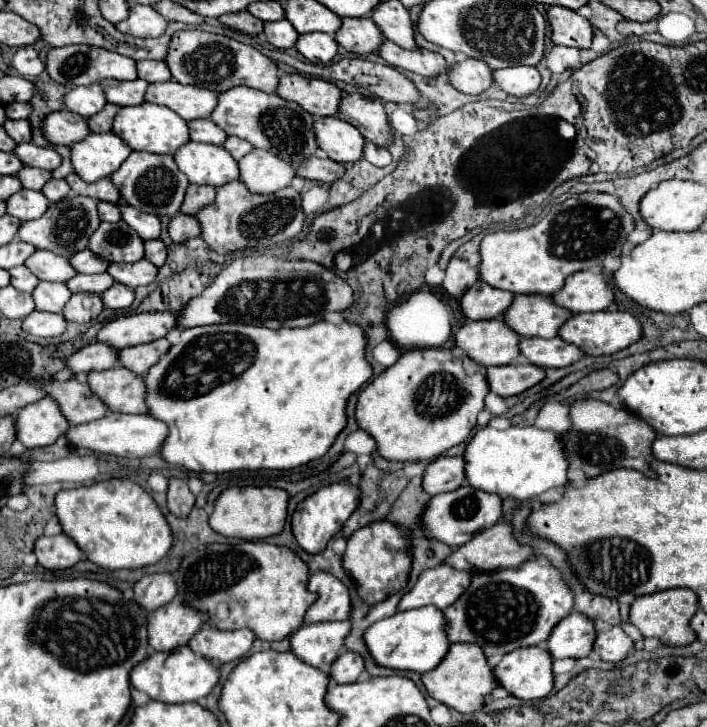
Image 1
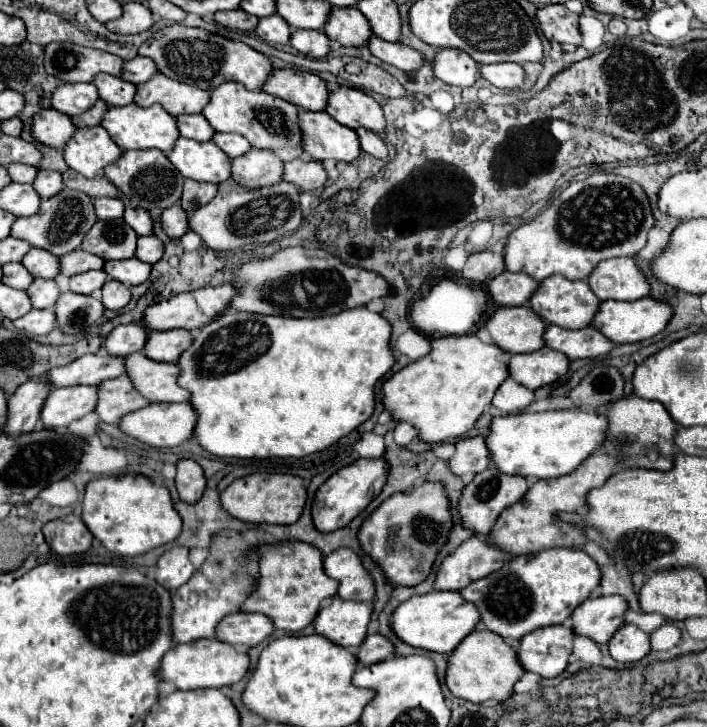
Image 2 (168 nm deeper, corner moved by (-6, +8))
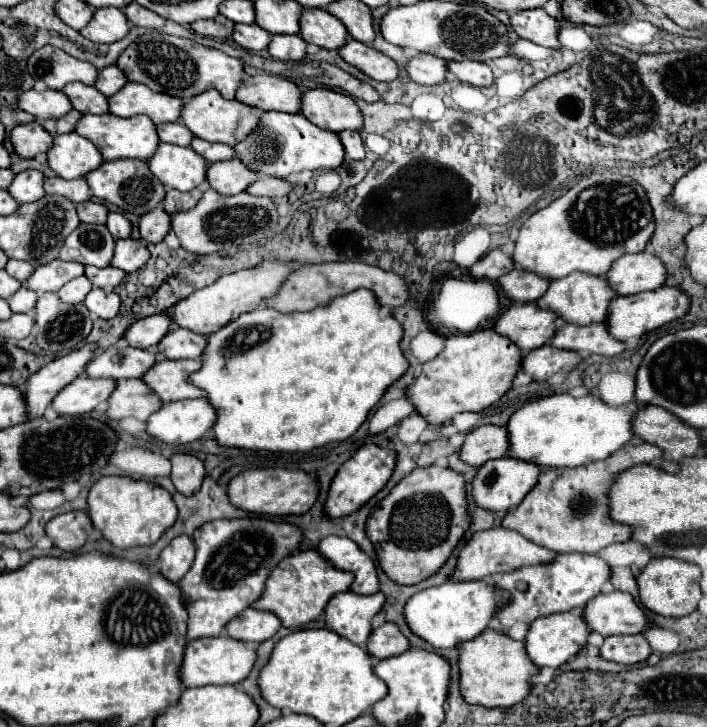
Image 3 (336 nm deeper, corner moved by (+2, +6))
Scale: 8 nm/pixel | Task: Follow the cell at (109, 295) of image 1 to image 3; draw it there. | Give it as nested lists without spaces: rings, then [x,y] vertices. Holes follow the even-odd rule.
[[[92,289],[86,299],[84,299],[84,305],[88,307],[88,311],[94,315],[94,317],[100,317],[100,319],[112,319],[118,315],[120,311],[120,297],[110,291],[110,289]]]

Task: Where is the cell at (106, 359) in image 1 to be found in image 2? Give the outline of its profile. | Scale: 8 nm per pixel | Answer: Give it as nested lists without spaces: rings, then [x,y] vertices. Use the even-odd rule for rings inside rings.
[[[142,323],[118,325],[102,341],[102,349],[112,357],[126,357],[136,351],[142,351],[148,339],[148,329]]]

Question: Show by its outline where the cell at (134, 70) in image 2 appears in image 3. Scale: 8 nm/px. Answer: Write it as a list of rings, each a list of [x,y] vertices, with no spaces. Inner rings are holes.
[[[112,65],[112,67],[104,67],[100,73],[98,73],[98,77],[96,77],[96,87],[98,87],[98,91],[102,91],[102,95],[114,95],[116,91],[120,91],[122,89],[122,85],[126,83],[126,77],[124,77],[124,73],[116,67],[116,65]]]

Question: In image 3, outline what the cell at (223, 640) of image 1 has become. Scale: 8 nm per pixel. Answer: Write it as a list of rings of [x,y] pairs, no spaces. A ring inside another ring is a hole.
[[[250,607],[228,623],[226,633],[232,639],[244,641],[244,643],[262,643],[270,639],[280,627],[282,627],[280,619],[272,615],[270,611],[266,613],[266,611],[256,611]]]

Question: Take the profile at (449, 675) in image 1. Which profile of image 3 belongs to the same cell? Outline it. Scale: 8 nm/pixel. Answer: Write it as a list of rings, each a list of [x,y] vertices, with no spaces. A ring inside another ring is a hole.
[[[486,629],[482,635],[460,643],[460,691],[462,697],[472,705],[484,707],[512,707],[524,701],[530,691],[530,677],[540,669],[528,659],[522,641],[514,641],[508,635]]]

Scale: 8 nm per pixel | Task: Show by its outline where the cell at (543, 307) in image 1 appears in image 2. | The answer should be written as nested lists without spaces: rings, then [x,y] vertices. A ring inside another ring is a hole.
[[[552,275],[540,281],[540,289],[536,289],[536,295],[532,295],[532,301],[528,301],[528,307],[538,313],[546,325],[558,325],[562,329],[582,329],[590,325],[598,305],[600,299],[588,289],[586,281],[570,281],[560,275]]]

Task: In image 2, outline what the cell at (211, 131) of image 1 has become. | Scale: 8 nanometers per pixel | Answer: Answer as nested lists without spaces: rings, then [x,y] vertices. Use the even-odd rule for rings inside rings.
[[[202,113],[180,115],[178,125],[180,125],[180,133],[184,137],[196,139],[196,141],[210,141],[212,139],[212,137],[208,137],[208,119]]]

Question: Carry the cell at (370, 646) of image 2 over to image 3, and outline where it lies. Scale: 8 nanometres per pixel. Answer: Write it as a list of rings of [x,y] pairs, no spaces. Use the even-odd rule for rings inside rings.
[[[386,621],[382,627],[374,629],[370,635],[370,641],[368,641],[368,653],[378,661],[384,657],[400,655],[408,647],[410,647],[408,639],[400,633],[398,625],[390,623],[390,621]]]

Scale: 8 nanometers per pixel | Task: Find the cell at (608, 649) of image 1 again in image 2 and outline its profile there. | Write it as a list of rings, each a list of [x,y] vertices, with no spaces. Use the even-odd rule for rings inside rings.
[[[624,623],[608,641],[610,655],[620,663],[640,661],[650,651],[650,637],[636,625]]]

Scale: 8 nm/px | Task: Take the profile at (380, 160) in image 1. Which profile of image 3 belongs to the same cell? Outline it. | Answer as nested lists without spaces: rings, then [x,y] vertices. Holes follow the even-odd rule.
[[[340,131],[338,137],[350,159],[364,159],[364,143],[358,131]]]

